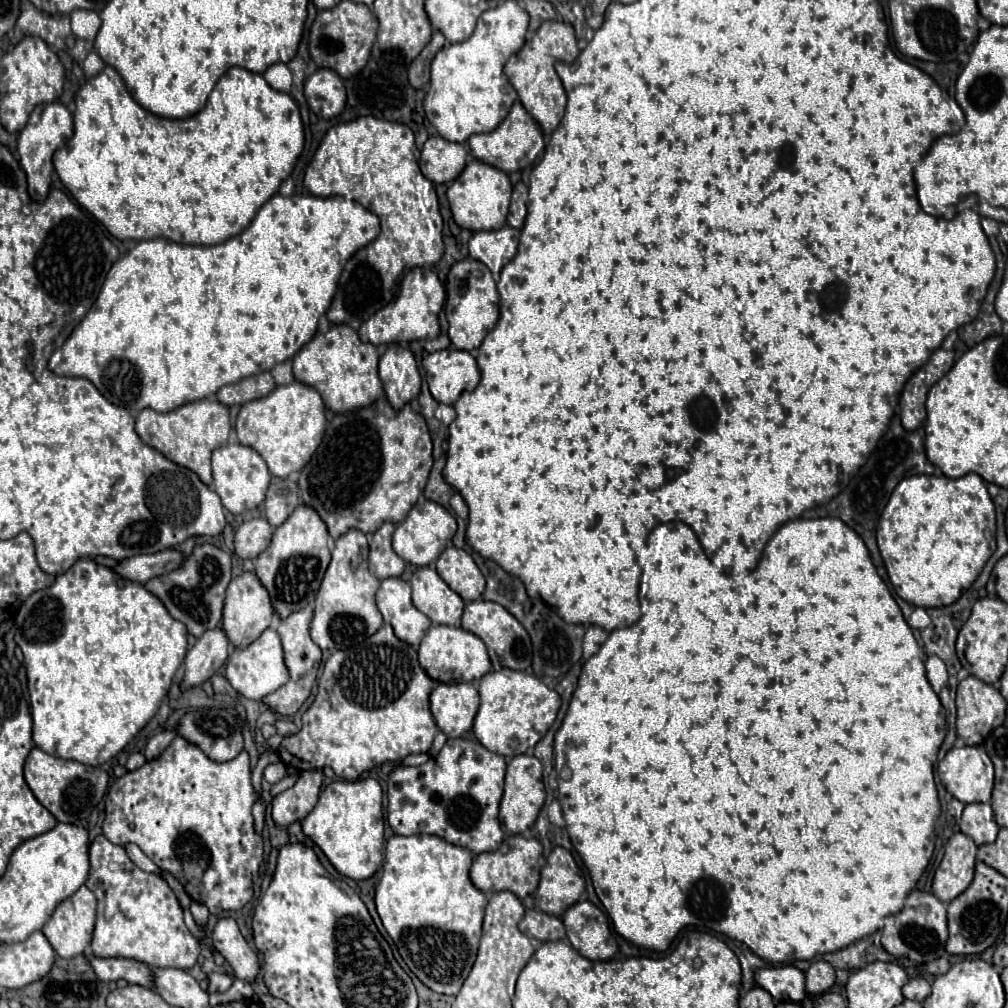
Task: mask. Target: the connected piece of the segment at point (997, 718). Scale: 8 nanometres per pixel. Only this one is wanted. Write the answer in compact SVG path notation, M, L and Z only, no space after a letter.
M968 675L958 683L956 709L958 737L966 745L980 745L988 733L1002 723L1006 699L992 685L986 685L978 677Z

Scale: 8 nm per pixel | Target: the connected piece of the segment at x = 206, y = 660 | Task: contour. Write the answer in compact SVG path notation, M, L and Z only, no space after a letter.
M222 627L208 629L186 655L182 687L200 685L206 679L210 679L224 665L228 657L228 645L230 641Z

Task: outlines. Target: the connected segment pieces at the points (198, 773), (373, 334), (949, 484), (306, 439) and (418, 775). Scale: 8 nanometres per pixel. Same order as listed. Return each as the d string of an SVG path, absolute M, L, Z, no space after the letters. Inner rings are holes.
M176 737L160 757L146 761L136 771L128 771L110 785L102 829L114 845L136 843L162 871L172 873L182 883L192 901L204 903L212 915L220 915L242 909L254 895L252 877L259 872L264 858L262 837L256 833L252 819L254 801L256 795L250 783L246 751L232 761L216 763L208 759L198 745Z
M430 267L410 269L404 275L394 301L363 322L358 330L359 337L361 341L375 346L390 345L400 341L416 341L416 339L436 339L440 333L438 313L444 305L444 299L446 299L446 291L438 275Z
M970 473L960 479L936 475L912 475L902 479L892 493L876 528L876 542L888 569L894 591L918 607L952 605L980 575L982 567L996 549L996 511L984 479Z
M292 381L278 385L262 399L242 405L236 419L236 433L240 443L256 449L268 463L268 469L276 477L288 477L294 471L304 469L326 431L326 407L320 393L314 387Z
M448 739L436 755L420 767L398 767L388 777L388 823L396 835L438 835L448 843L466 847L470 851L486 853L496 851L504 839L498 821L499 805L504 789L504 763L500 755L488 751L472 739Z

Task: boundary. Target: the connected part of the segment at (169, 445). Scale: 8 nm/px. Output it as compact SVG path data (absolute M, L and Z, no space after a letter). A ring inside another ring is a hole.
M200 399L186 403L174 411L158 413L152 409L142 409L136 415L136 433L140 439L160 451L170 461L192 469L198 473L198 477L204 483L212 483L212 471L210 471L210 455L216 447L222 447L228 441L230 433L230 417L228 407L214 401L214 399Z

